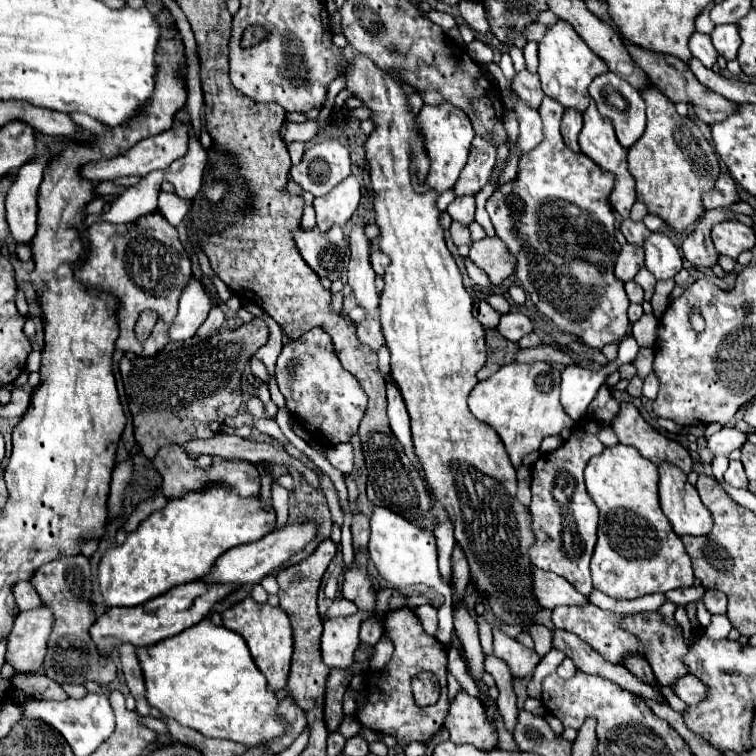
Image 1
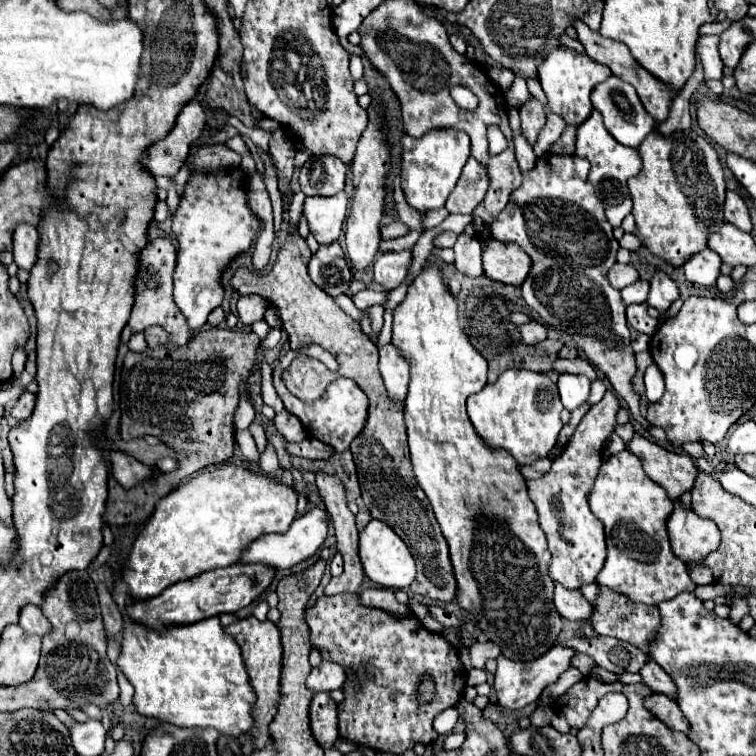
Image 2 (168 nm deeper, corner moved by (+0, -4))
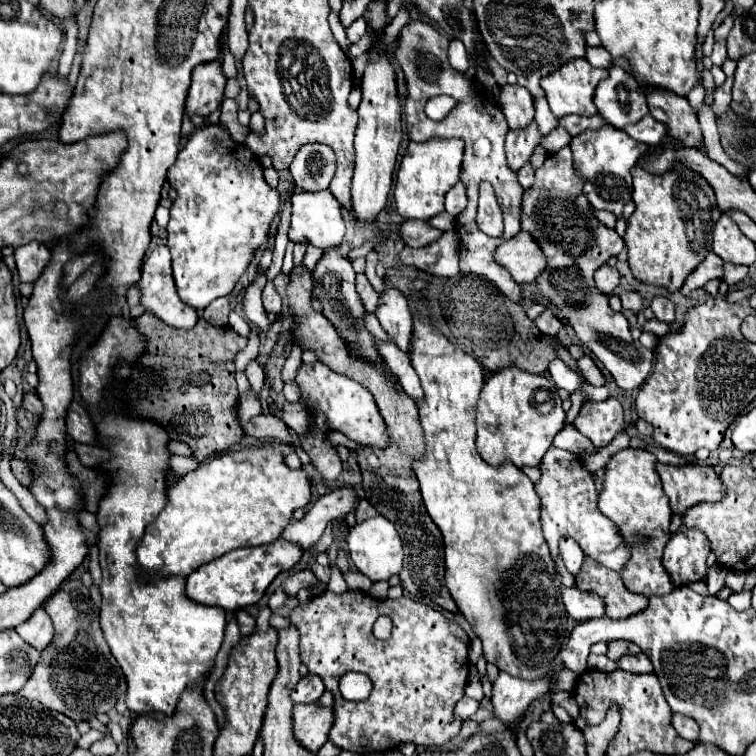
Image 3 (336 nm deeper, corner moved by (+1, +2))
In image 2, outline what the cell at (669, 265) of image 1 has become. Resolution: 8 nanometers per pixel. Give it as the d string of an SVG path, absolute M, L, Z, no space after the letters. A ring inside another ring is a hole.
M657 271L651 279L651 291L647 297L649 307L655 307L659 313L665 313L677 297L679 297L677 285L665 273Z

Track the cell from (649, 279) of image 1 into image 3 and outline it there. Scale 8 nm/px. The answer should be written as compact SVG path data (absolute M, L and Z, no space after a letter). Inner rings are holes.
M602 125L600 129L586 129L580 135L572 137L570 149L574 155L574 169L586 181L584 195L588 197L592 207L620 215L624 207L622 199L632 199L630 169L644 153L648 153L650 147L642 145L640 141L632 141L628 133L612 129L612 125Z

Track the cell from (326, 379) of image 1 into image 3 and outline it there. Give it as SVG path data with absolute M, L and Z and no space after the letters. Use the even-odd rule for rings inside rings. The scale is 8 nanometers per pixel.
M316 361L316 363L302 363L296 373L296 383L302 391L300 403L310 411L320 411L326 417L326 425L332 431L344 433L348 439L360 443L360 445L376 445L386 447L388 445L388 433L384 419L378 413L378 407L366 387L360 383L328 369L328 365Z

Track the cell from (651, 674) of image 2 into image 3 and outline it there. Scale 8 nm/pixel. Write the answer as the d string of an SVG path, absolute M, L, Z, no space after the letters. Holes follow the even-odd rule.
M644 653L638 655L626 655L618 661L618 667L630 673L652 673L652 663L648 661L648 657Z

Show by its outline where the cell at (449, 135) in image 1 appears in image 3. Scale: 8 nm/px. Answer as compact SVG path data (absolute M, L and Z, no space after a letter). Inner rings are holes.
M428 139L428 141L410 141L406 155L402 157L394 199L398 213L404 219L430 219L444 211L444 195L456 185L460 177L460 163L462 163L464 141L460 139Z

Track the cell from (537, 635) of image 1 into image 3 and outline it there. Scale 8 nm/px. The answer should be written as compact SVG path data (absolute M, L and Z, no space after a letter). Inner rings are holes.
M608 641L608 653L606 655L612 661L618 661L624 655L636 655L636 653L640 653L640 647L636 647L630 641Z

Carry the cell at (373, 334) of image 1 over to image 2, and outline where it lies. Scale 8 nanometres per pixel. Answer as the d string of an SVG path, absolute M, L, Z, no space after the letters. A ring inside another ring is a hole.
M373 305L373 307L369 307L367 309L367 313L369 313L369 319L371 319L371 327L375 329L375 331L381 331L381 327L383 327L383 305Z

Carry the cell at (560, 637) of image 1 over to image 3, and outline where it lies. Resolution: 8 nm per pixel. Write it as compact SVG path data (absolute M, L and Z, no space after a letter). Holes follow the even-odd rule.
M672 713L672 725L680 737L684 737L688 741L698 741L698 725L696 725L696 721L692 721L692 717Z

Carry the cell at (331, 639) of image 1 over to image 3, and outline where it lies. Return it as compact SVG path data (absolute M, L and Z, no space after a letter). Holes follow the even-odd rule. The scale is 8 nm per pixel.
M308 673L298 681L298 685L292 691L292 701L294 703L312 703L318 701L320 695L324 693L324 681L320 681L318 675Z

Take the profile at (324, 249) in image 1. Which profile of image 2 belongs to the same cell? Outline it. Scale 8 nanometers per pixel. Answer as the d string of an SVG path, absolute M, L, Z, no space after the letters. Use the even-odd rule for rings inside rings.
M337 241L331 245L319 247L319 251L311 257L309 275L311 275L313 283L319 289L323 289L329 297L347 293L349 283L353 279L353 273L349 271L343 249L339 247Z

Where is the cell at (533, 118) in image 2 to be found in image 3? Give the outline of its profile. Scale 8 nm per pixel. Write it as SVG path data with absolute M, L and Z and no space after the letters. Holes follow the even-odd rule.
M532 121L528 127L524 129L512 129L506 135L506 157L508 157L508 167L518 171L532 155L534 147L540 145L542 133L536 125L536 121Z

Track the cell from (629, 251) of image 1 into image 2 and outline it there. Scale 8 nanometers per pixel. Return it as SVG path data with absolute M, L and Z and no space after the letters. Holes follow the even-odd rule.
M615 263L609 273L607 273L607 279L609 283L615 287L615 289L623 289L635 281L639 281L639 275L637 275L637 269L633 265L621 265L621 263Z

